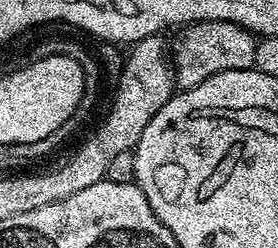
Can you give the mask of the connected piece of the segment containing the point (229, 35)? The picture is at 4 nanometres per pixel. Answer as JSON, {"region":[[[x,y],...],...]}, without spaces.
{"region":[[[200,20],[197,24],[188,24],[172,44],[172,80],[179,89],[200,86],[208,78],[228,70],[254,68],[254,55],[258,40],[255,33],[233,24],[231,20]]]}

